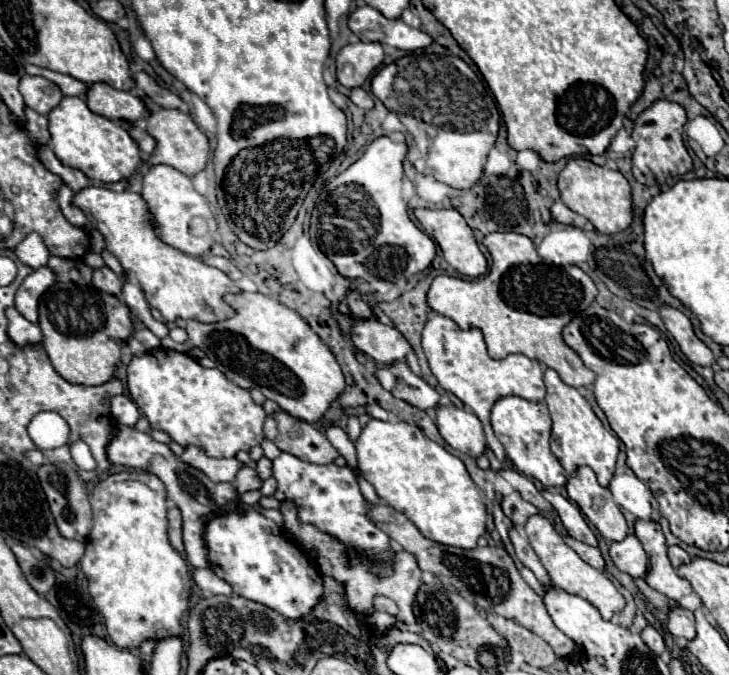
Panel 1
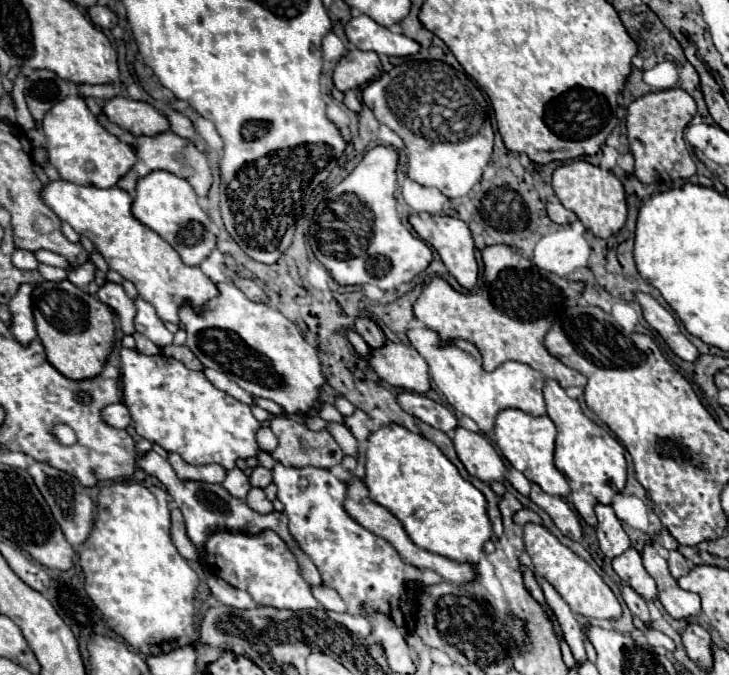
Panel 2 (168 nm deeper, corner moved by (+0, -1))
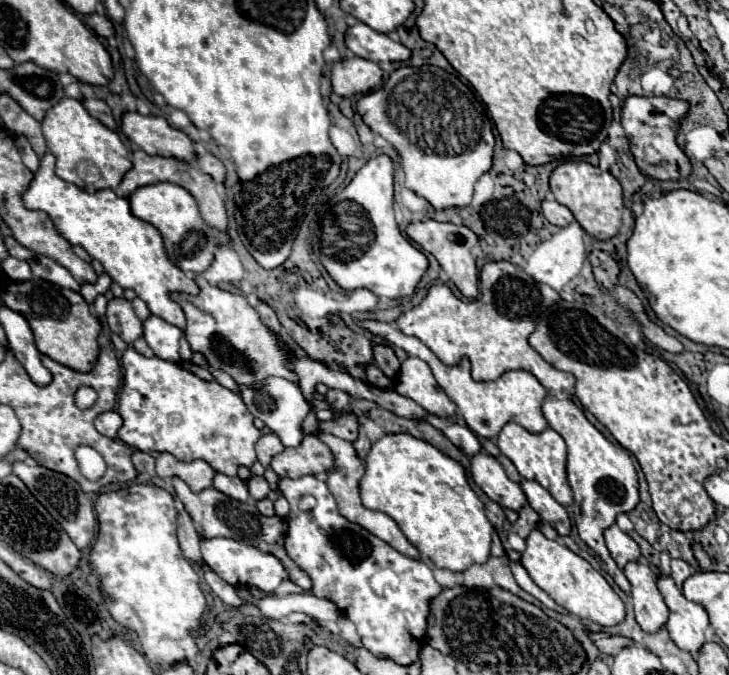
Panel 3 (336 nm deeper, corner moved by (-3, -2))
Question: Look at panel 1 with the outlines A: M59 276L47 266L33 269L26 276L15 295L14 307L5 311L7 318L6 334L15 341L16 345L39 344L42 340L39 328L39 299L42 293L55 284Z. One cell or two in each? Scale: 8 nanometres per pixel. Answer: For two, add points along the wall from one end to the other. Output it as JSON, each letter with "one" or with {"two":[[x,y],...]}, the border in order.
{"A":{"two":[[15,306],[15,309],[21,315],[36,324]]}}

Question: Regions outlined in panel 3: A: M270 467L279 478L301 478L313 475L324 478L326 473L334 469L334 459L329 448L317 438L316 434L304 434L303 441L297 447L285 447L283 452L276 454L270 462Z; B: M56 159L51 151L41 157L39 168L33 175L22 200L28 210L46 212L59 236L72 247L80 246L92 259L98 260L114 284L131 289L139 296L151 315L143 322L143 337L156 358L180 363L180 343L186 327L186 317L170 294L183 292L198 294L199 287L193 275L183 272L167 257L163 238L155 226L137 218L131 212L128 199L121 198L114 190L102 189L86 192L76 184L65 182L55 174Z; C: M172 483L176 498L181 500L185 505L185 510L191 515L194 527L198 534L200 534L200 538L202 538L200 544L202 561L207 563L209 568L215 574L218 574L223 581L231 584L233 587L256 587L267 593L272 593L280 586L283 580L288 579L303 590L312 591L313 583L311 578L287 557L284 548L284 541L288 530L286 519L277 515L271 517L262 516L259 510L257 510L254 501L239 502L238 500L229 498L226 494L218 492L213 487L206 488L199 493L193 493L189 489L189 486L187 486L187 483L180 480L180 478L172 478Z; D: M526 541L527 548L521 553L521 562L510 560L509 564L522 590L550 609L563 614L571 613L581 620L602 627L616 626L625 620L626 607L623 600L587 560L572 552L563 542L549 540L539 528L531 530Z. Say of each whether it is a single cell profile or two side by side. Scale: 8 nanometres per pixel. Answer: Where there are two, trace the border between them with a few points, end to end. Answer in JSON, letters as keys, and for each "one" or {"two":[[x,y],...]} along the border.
{"A":"one","B":{"two":[[152,315],[158,315],[165,321],[176,325],[182,331]]},"C":{"two":[[202,539],[229,537],[254,545],[264,553],[274,555],[288,578]]},"D":{"two":[[520,562],[528,575],[567,613]]}}

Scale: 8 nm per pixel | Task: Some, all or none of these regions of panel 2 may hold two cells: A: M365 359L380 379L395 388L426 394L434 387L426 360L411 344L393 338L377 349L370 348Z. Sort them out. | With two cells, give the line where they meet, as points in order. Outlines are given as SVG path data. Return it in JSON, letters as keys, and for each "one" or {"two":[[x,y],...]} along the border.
{"A":"one"}

